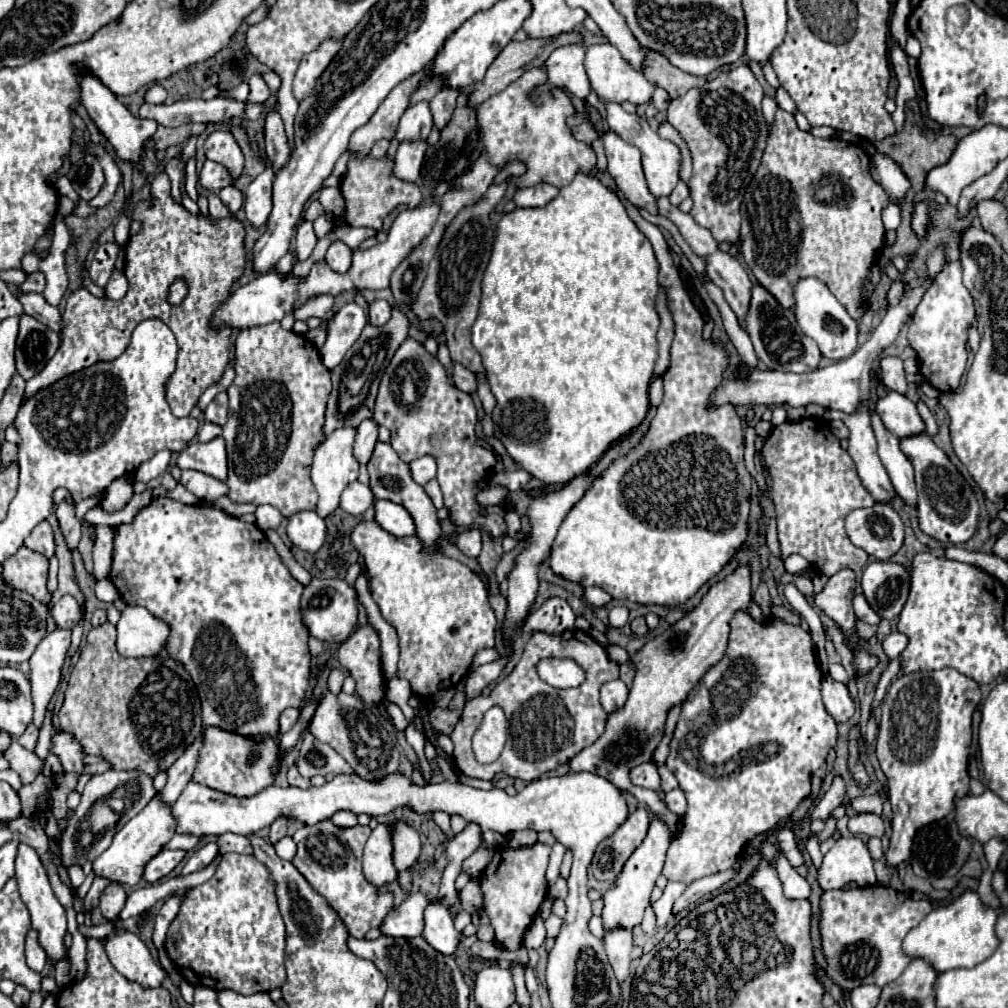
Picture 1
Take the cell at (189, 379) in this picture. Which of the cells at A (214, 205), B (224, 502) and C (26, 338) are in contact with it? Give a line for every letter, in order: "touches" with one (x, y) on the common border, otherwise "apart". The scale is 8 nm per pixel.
A: touches (221, 218)
B: apart
C: touches (49, 360)

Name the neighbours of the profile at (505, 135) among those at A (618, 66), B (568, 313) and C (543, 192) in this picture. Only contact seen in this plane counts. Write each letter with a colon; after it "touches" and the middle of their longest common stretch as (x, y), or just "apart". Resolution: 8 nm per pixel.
A: apart
B: touches (574, 177)
C: touches (536, 184)

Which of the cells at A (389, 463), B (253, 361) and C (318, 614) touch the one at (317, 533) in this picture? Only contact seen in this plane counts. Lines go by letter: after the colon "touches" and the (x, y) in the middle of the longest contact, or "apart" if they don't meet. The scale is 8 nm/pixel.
A: apart
B: touches (300, 511)
C: apart

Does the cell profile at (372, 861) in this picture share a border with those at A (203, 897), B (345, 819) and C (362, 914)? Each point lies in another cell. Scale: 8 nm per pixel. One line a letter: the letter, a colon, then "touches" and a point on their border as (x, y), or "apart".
A: apart
B: apart
C: touches (362, 864)

